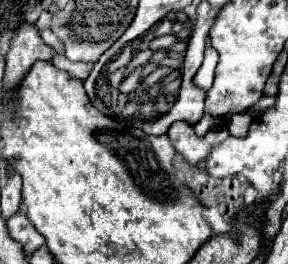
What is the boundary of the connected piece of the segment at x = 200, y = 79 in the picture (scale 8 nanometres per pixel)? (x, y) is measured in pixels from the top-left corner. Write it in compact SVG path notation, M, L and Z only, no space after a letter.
M207 46L207 50L205 50L205 60L203 60L199 72L195 74L195 84L197 84L197 88L201 88L203 92L209 92L209 88L213 86L213 72L215 72L217 60L219 60L219 54L217 54L211 46Z

